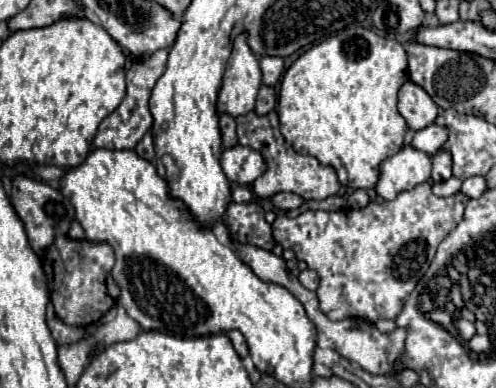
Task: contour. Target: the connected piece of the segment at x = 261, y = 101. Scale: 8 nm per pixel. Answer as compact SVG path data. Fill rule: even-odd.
M261 85L259 95L257 95L257 103L255 103L255 111L257 111L259 115L265 115L265 113L269 113L271 109L275 109L275 103L277 103L275 89L269 87L269 85Z

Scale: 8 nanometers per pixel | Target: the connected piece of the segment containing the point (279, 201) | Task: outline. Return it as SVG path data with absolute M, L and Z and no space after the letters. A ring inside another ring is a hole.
M277 193L277 195L273 195L273 203L279 209L297 209L305 203L305 199L301 199L295 193Z

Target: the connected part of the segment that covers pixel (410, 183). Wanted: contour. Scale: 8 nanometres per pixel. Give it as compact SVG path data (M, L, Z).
M407 145L381 165L381 175L375 191L385 201L391 201L401 191L417 187L419 183L425 183L429 179L431 179L431 157Z

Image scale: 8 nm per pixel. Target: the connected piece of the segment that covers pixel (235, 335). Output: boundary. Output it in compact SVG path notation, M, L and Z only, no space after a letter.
M227 331L225 335L231 339L233 347L239 351L239 355L241 355L241 357L245 357L245 355L247 355L247 345L245 345L245 339L243 339L243 335L241 335L239 331Z

